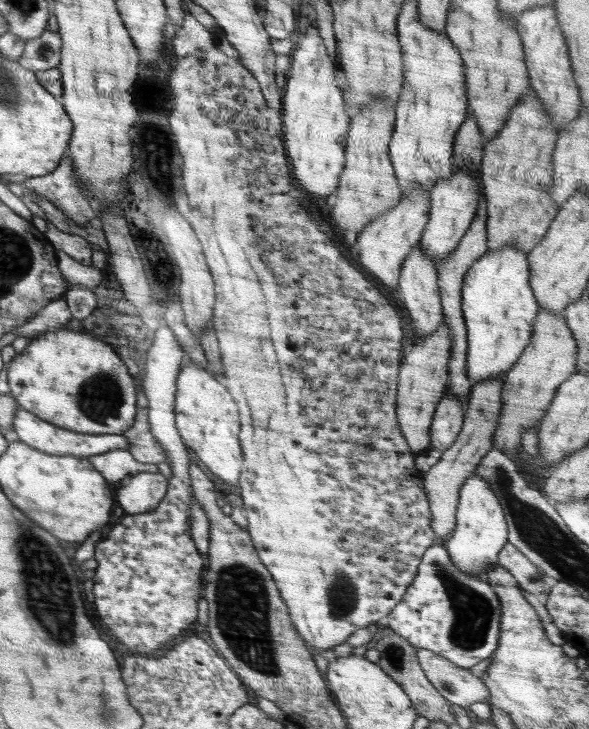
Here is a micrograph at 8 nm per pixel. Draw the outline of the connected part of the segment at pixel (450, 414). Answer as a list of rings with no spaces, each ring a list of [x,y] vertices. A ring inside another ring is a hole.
[[[446,392],[438,401],[432,419],[429,449],[436,448],[445,451],[450,448],[460,433],[464,417],[460,399],[456,399],[456,396]]]

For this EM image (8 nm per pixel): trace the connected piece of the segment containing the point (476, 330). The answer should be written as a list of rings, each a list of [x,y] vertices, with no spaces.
[[[504,245],[502,250],[486,251],[468,269],[462,285],[461,308],[467,330],[467,377],[473,387],[492,376],[510,371],[532,340],[534,319],[539,306],[530,287],[530,263],[526,251]]]

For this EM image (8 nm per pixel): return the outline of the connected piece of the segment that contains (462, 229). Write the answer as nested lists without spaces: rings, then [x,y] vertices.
[[[458,169],[446,179],[438,179],[431,190],[431,202],[428,223],[422,233],[419,244],[424,255],[432,257],[434,263],[440,263],[440,259],[448,257],[448,253],[456,249],[456,245],[468,231],[475,218],[478,202],[480,202],[480,181],[478,175],[474,175],[470,169]]]

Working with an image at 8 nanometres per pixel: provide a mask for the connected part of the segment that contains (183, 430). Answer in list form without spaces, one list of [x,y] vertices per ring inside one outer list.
[[[192,361],[183,366],[176,377],[175,426],[184,444],[198,455],[210,472],[228,484],[238,485],[242,473],[239,412],[226,390],[199,363]]]

